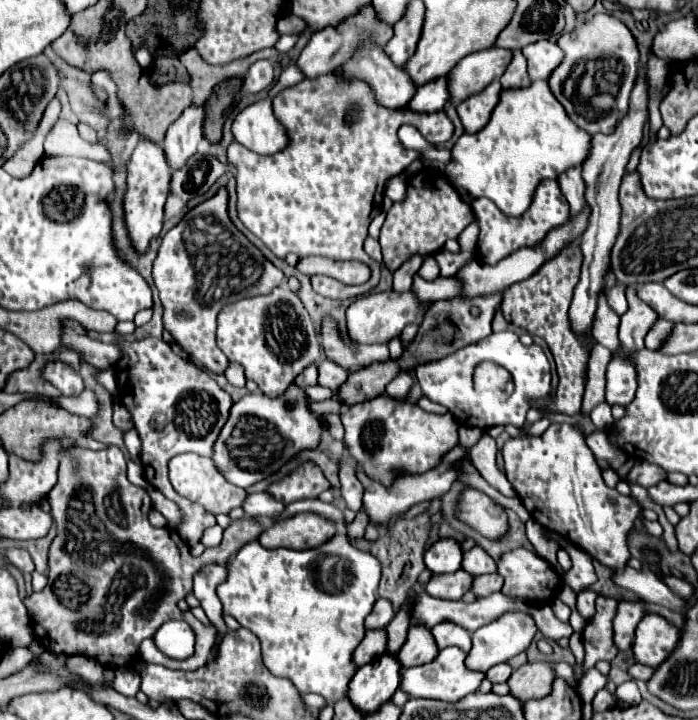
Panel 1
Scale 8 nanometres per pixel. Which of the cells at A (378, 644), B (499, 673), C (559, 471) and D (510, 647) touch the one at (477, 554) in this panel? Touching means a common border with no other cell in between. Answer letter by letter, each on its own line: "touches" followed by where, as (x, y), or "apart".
A: apart
B: apart
C: apart
D: apart

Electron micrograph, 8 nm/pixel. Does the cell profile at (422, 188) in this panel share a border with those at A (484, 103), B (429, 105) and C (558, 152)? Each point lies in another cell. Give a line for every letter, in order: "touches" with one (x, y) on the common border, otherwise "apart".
A: apart
B: apart
C: touches (450, 181)

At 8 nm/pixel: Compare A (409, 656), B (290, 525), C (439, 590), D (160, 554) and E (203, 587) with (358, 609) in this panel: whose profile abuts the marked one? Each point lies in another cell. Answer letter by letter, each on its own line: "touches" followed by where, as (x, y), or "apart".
A: apart
B: touches (294, 549)
C: apart
D: touches (242, 546)
E: touches (219, 585)

